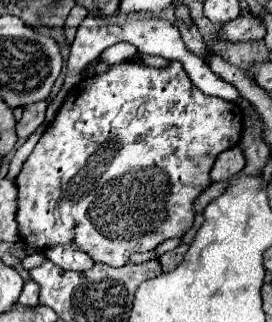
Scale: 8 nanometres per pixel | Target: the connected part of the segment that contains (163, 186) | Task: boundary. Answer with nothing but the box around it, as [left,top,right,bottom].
[16,61,244,267]

